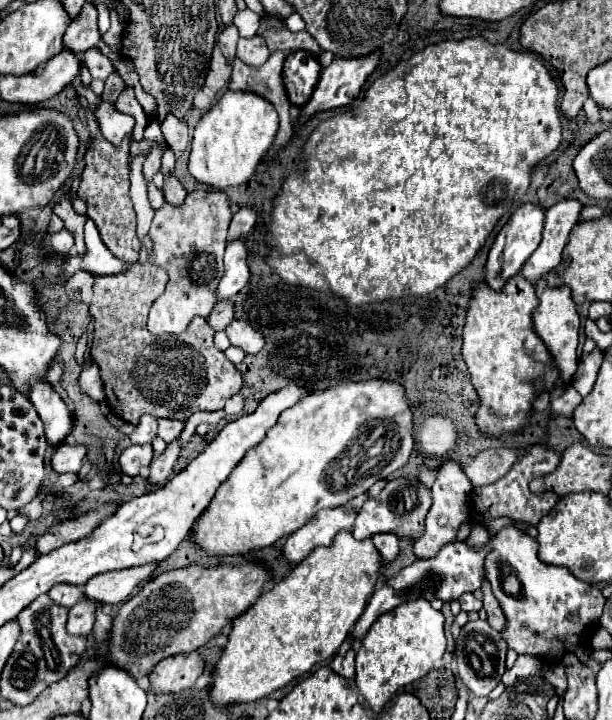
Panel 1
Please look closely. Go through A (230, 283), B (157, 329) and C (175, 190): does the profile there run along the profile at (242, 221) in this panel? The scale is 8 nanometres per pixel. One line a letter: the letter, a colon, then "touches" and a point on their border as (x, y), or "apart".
A: touches (237, 237)
B: touches (228, 227)
C: apart

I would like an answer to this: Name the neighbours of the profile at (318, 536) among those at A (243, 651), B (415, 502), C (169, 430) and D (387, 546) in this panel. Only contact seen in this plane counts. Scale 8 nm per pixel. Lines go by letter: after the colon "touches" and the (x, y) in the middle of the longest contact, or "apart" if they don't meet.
A: touches (322, 546)
B: touches (357, 513)
C: apart
D: apart

